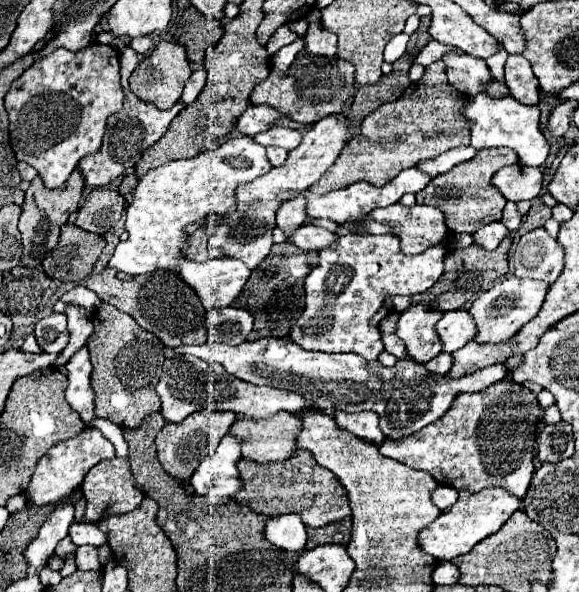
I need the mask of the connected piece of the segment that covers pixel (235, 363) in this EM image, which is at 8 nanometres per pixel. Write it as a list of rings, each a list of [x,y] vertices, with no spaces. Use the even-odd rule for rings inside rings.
[[[265,337],[259,341],[245,341],[237,347],[207,341],[203,345],[183,345],[173,349],[173,353],[189,353],[205,359],[207,363],[217,361],[225,367],[227,373],[253,385],[269,385],[275,389],[295,391],[321,411],[375,411],[381,419],[379,429],[391,441],[397,441],[403,435],[407,437],[425,425],[439,421],[457,395],[479,391],[479,381],[501,381],[507,377],[505,365],[497,363],[461,379],[435,379],[433,375],[427,375],[427,369],[413,359],[401,359],[395,367],[383,367],[377,361],[365,361],[353,353],[329,355],[305,351],[289,337]]]

